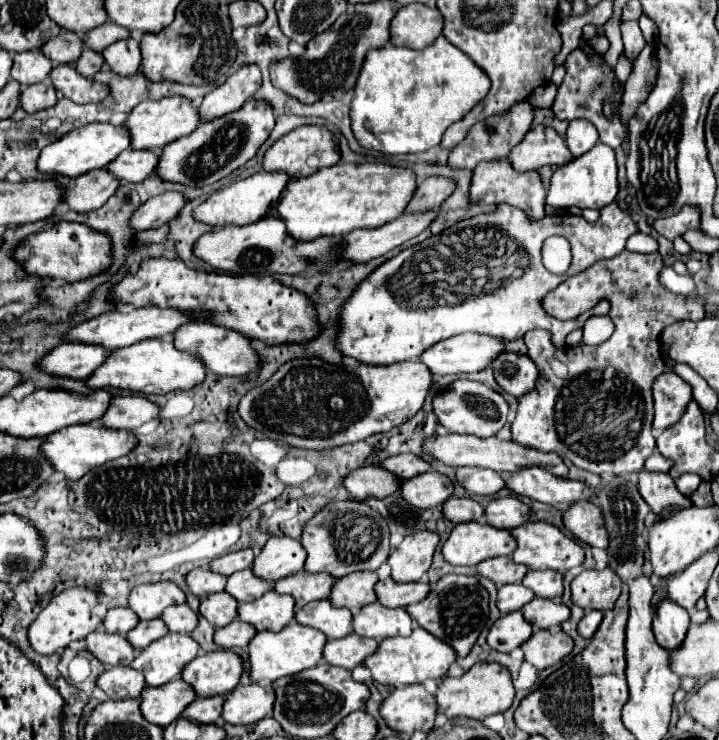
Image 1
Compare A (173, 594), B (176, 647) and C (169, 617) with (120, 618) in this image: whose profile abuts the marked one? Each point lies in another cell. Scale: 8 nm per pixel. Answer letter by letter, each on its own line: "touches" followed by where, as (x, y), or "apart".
A: touches (135, 613)
B: apart
C: apart

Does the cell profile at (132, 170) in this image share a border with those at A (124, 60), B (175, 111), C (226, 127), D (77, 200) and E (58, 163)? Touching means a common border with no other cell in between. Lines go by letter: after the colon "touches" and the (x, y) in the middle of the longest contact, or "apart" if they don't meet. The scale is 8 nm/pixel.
A: apart
B: touches (145, 148)
C: touches (159, 161)
D: touches (113, 176)
E: touches (117, 156)

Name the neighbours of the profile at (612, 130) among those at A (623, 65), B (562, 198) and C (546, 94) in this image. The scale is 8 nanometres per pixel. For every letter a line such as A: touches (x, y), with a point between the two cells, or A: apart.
A: touches (617, 78)
B: touches (606, 145)
C: touches (555, 96)

